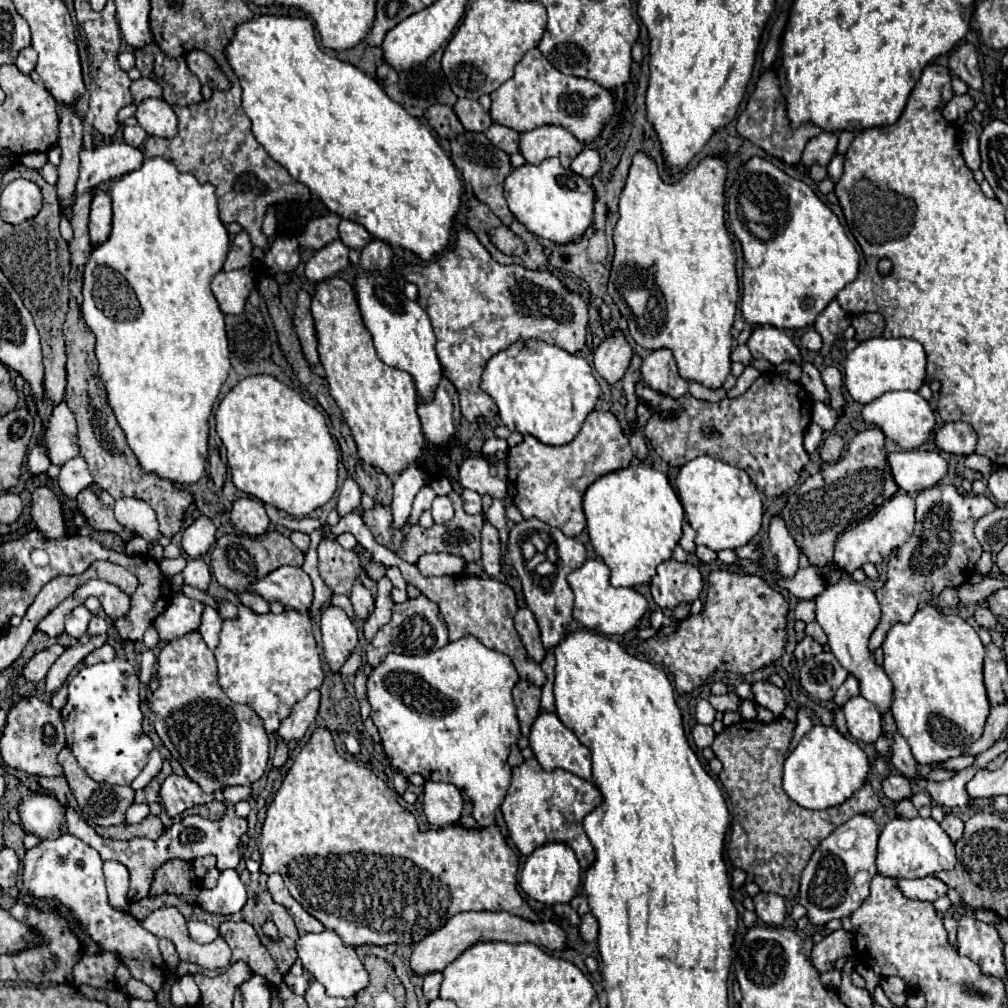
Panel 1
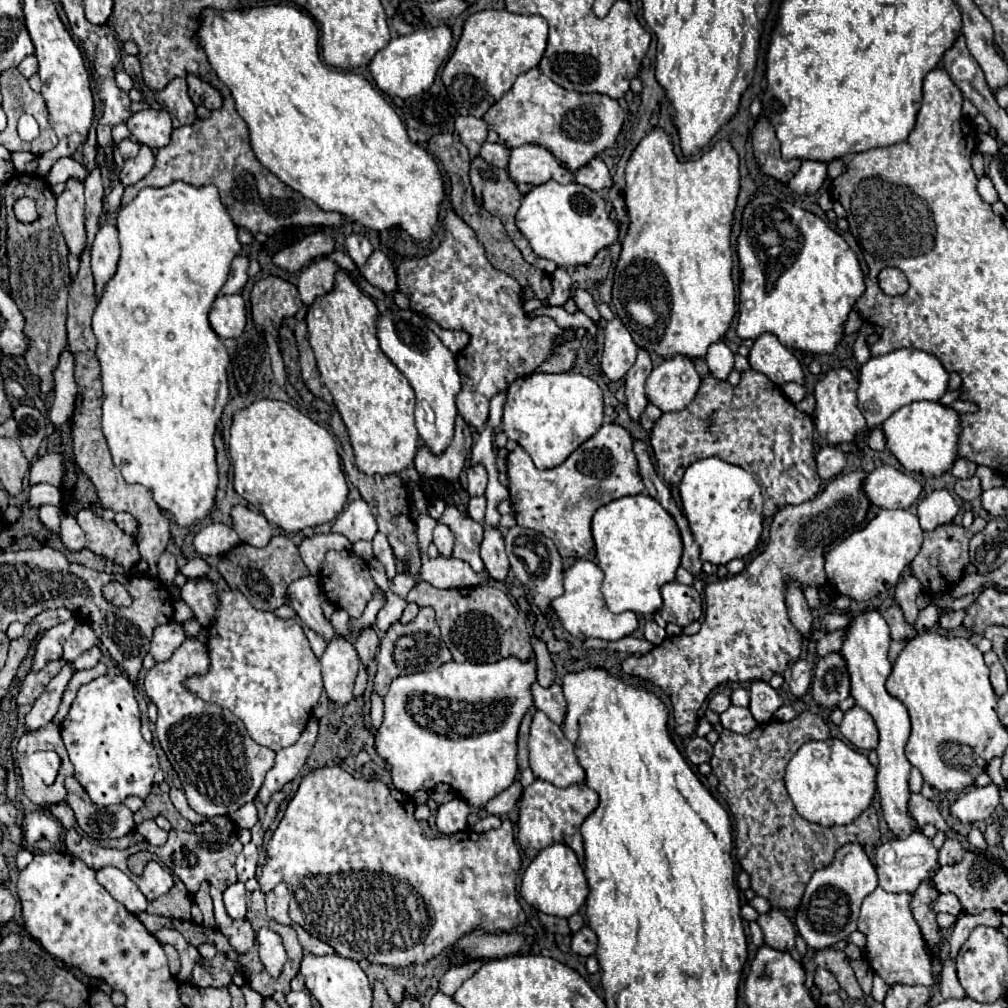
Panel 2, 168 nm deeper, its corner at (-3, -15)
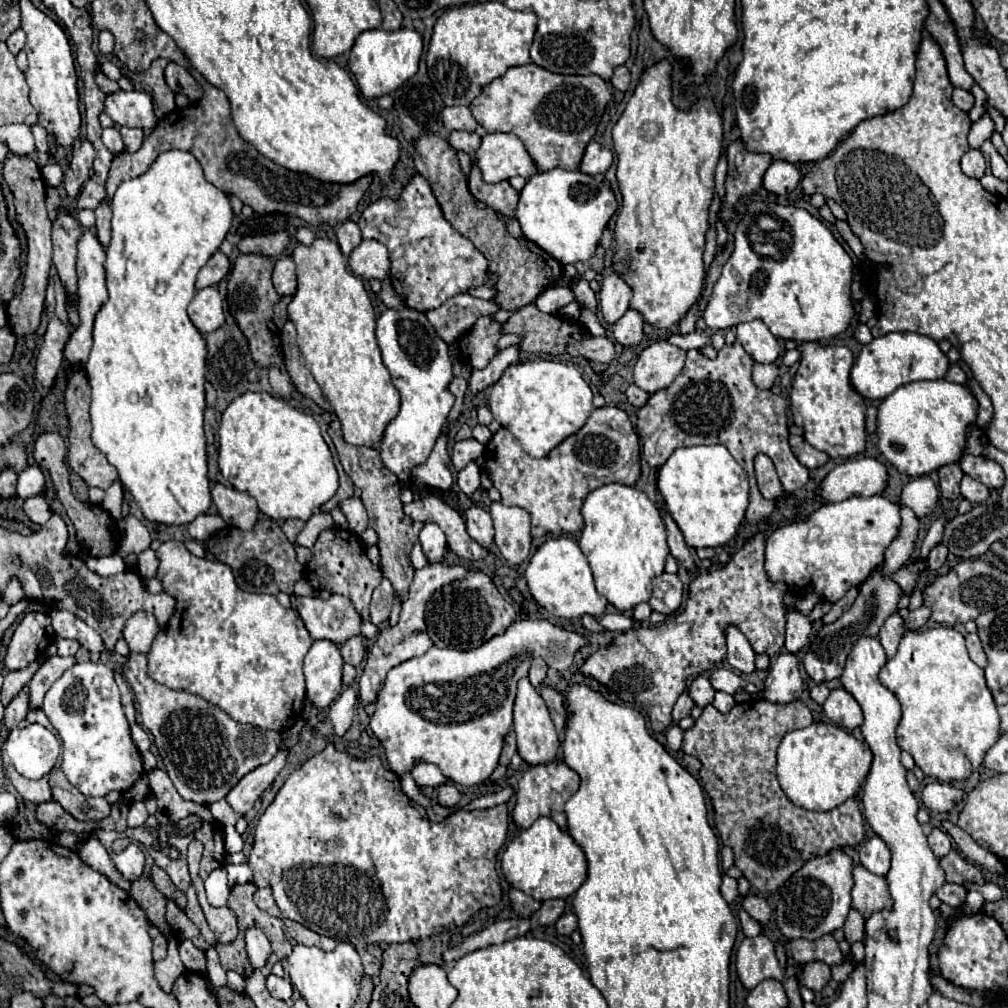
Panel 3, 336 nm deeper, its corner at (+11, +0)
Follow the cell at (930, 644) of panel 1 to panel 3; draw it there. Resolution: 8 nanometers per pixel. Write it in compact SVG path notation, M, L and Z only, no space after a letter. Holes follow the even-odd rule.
M938 626L930 630L906 632L900 640L898 652L880 672L880 682L896 694L902 704L902 720L896 728L898 744L910 752L916 766L930 778L940 782L966 780L974 770L982 766L982 758L996 744L1000 736L1000 716L996 712L994 698L986 686L984 672L976 666L964 646L964 636L950 626Z

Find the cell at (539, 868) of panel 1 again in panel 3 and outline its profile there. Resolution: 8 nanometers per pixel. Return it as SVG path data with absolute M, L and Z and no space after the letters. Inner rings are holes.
M540 816L530 828L518 832L518 836L510 842L510 846L502 854L500 862L502 862L502 872L504 872L506 882L510 882L514 888L522 890L524 894L528 894L540 902L550 900L550 898L568 898L586 880L586 856L584 856L582 848L574 842L574 838L568 832L562 832L558 828L558 824L546 816Z

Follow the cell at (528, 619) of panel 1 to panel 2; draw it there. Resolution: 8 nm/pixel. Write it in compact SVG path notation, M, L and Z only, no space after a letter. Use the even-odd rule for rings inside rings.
M532 637L532 649L536 657L536 679L542 687L550 687L554 683L554 663L546 649L546 643L540 637Z

